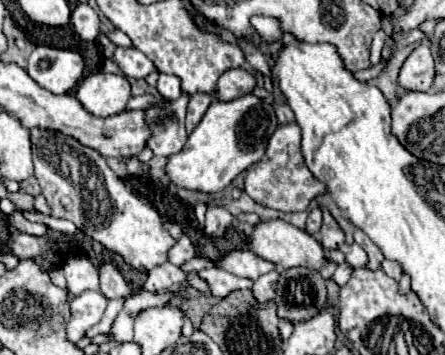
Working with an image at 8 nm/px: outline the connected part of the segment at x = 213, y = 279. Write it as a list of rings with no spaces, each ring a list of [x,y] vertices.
[[[204,269],[199,276],[208,282],[212,295],[220,298],[237,289],[251,289],[254,284],[253,280],[237,277],[222,269]]]

